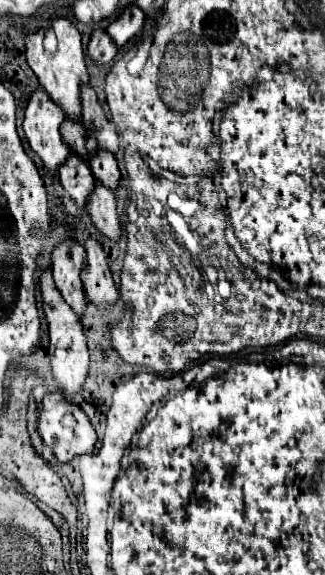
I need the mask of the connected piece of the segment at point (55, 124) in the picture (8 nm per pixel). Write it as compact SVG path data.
M44 89L34 91L26 107L26 117L22 127L32 151L44 161L44 167L50 173L56 173L70 155L60 135L62 121L64 113L48 97L48 93Z

